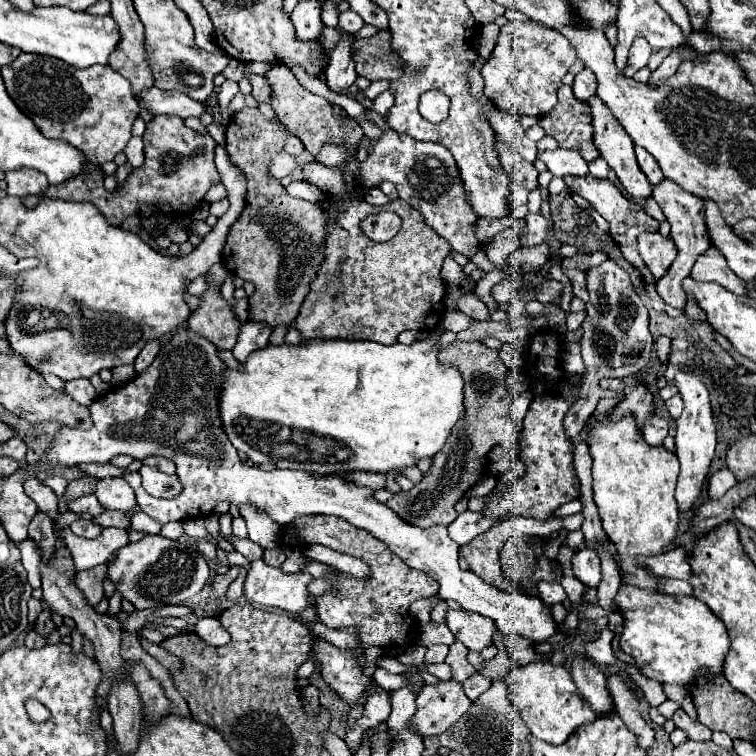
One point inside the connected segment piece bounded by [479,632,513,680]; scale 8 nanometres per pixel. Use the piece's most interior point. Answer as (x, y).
(497, 668)

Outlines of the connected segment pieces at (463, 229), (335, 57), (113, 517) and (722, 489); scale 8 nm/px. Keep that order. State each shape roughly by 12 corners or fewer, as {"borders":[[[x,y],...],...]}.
{"borders":[[[387,130],[359,162],[393,182],[455,252],[473,258],[477,214],[445,146]],[[351,34],[329,56],[325,68],[333,94],[351,88],[357,78],[349,56]],[[108,510],[99,514],[95,524],[101,528],[130,529],[129,517]],[[729,468],[709,478],[709,498],[721,498],[735,476]]]}

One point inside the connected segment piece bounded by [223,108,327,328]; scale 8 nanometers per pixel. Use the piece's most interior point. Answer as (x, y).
(277, 243)

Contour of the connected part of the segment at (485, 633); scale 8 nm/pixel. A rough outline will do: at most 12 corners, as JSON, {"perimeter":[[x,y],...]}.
{"perimeter":[[447,610],[445,622],[469,650],[491,646],[493,620]]}

